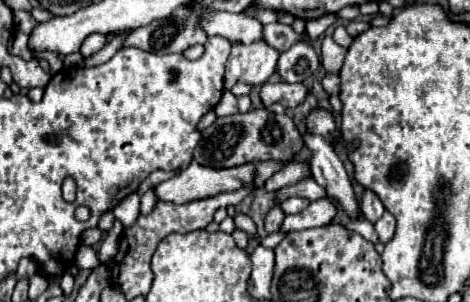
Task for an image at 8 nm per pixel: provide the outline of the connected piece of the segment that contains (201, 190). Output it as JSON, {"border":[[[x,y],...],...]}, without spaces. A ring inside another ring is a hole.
{"border":[[[193,161],[185,171],[179,171],[175,177],[157,185],[155,195],[159,201],[183,205],[189,201],[219,195],[223,191],[235,191],[253,181],[253,171],[255,163],[225,171],[213,171],[211,167],[201,167],[197,161]]]}

